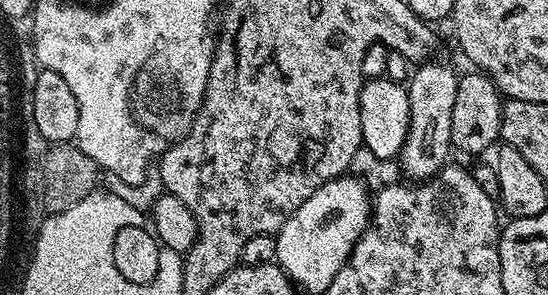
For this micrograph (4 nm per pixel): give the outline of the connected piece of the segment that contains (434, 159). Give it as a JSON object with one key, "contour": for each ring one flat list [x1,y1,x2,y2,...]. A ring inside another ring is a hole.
{"contour":[[435,62,420,64,412,72,407,83,410,107,409,133,397,159,398,162,401,161,402,171,406,173,404,176,412,182,423,182,435,176,448,164,447,157,452,150,453,106,459,84,458,74,447,64]]}

